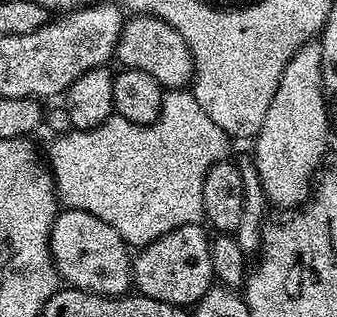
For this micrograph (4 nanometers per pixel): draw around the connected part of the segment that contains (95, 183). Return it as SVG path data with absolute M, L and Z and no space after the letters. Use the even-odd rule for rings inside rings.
M168 90L155 123L137 125L114 114L97 129L68 132L48 145L47 155L45 151L64 208L93 213L105 225L113 225L135 249L149 246L181 225L204 222L205 177L213 165L228 158L229 136L197 105L190 90Z

